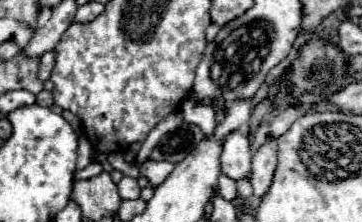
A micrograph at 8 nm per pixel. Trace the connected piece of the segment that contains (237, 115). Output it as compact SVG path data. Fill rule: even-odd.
M234 101L234 103L230 105L230 109L228 109L226 119L214 127L212 137L214 137L216 141L222 141L228 133L244 127L244 125L248 123L248 119L250 119L250 109L252 109L250 101Z

